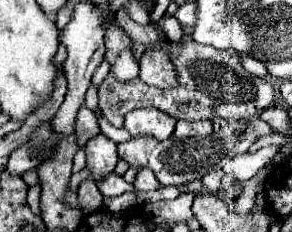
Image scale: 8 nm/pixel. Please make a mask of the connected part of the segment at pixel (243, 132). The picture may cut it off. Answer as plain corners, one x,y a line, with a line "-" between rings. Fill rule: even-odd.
256,116
248,122
222,122
220,128
214,128
214,132
206,138
180,138
180,142
176,142
176,138
168,138
164,142
148,136
132,138
128,142
118,144
118,158
124,160
128,166
150,168
162,186
178,186
192,180
200,180
204,174
212,172
218,166
218,162
222,162
222,158
246,152
260,136
268,134
276,134
276,130
272,130
272,126
268,126
264,120

